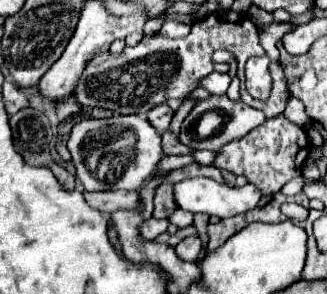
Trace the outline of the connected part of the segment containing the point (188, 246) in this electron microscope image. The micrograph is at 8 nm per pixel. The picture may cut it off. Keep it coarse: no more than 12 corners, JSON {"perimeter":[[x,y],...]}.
{"perimeter":[[188,236],[176,246],[182,260],[198,260],[202,242]]}

